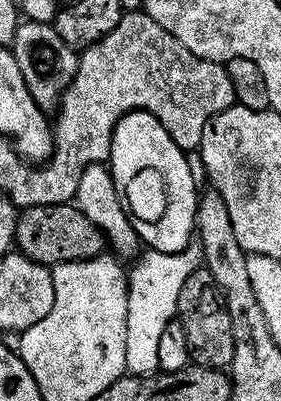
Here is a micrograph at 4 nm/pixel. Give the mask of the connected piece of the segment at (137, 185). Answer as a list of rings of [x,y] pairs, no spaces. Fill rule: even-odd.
[[[132,110],[114,128],[110,151],[112,179],[132,219],[132,227],[147,249],[176,254],[193,241],[198,189],[188,158],[174,144],[170,132],[144,110]]]

